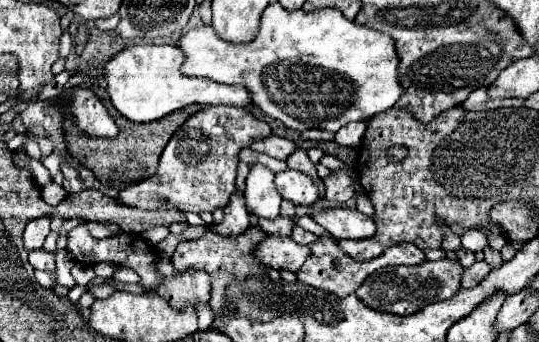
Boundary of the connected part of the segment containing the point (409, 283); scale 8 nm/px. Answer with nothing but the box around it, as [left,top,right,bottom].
[355,257,463,315]

